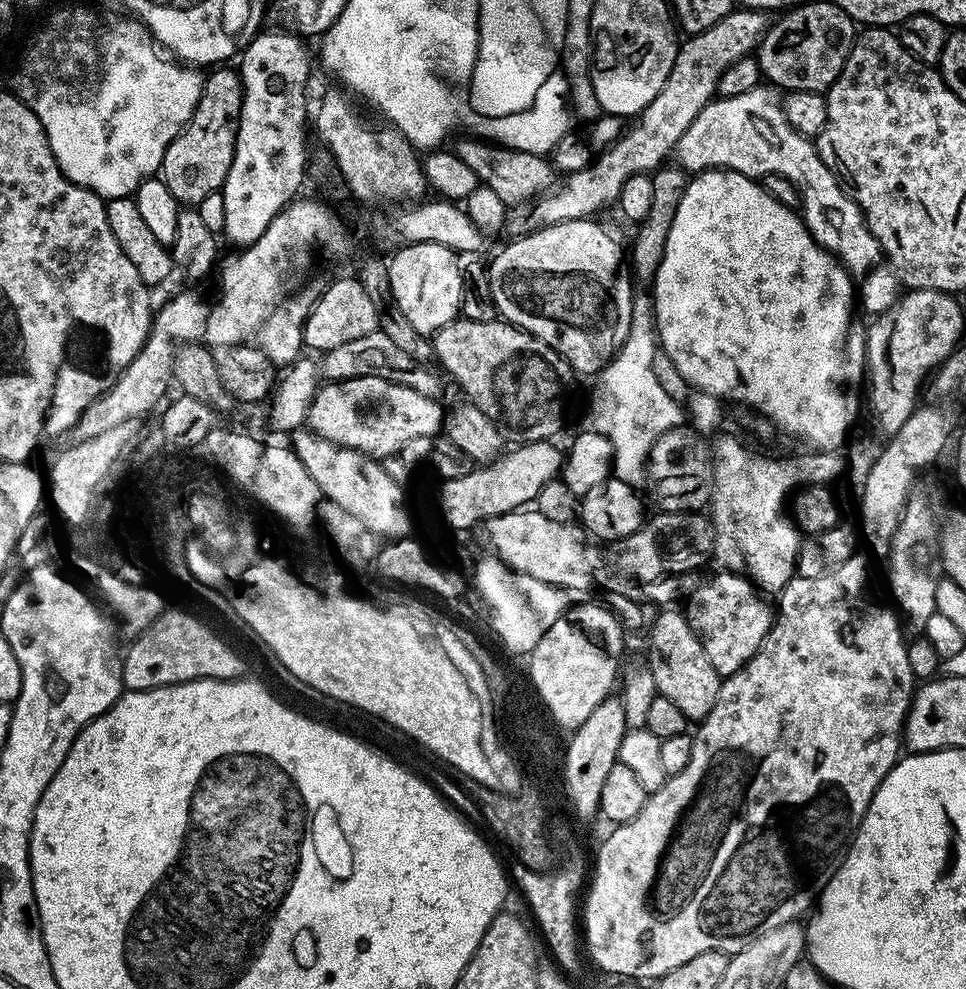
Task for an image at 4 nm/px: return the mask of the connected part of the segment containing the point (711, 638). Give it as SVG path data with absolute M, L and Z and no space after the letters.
M720 570L717 576L705 579L687 597L688 625L706 650L710 666L721 678L734 674L751 656L759 651L769 629L772 628L774 608L764 601L765 593L747 575Z

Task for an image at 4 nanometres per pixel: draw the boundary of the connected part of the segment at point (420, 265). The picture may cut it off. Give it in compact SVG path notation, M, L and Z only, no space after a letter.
M422 242L404 244L387 261L390 286L398 307L406 319L413 324L414 330L431 337L446 325L453 324L461 315L464 303L464 274L461 257L451 248Z

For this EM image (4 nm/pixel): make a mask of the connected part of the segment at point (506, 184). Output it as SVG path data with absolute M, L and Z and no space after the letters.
M471 134L461 135L460 138L461 140L454 145L456 156L462 158L462 162L470 166L470 170L474 170L477 181L483 187L494 190L494 194L502 198L504 205L523 205L529 198L535 198L553 187L554 169L543 155L523 152L517 148L505 148L502 144L489 142Z

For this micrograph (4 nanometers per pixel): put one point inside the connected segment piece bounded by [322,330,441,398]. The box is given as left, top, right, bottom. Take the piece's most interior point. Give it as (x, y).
(372, 355)

